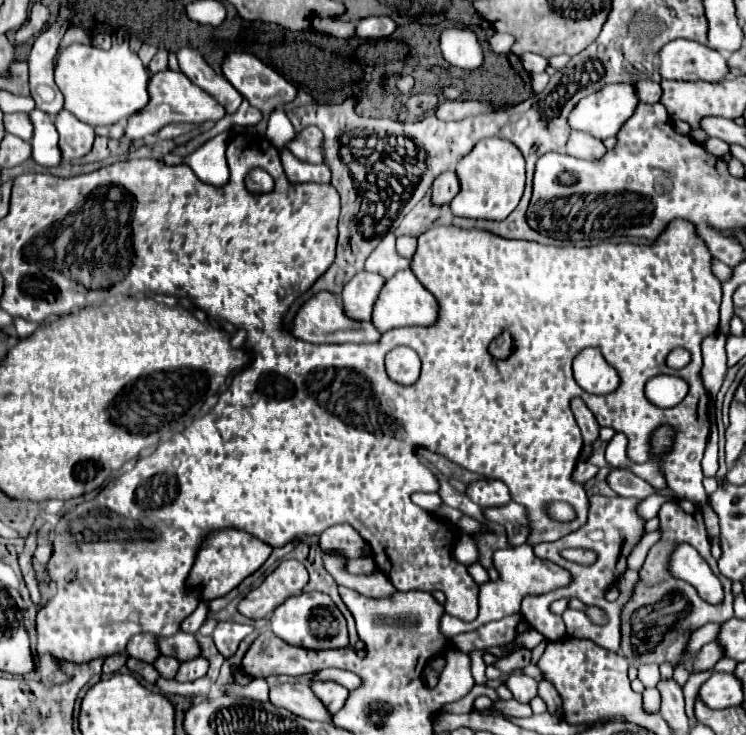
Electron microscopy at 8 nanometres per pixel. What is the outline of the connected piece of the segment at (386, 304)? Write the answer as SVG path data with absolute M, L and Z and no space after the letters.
M400 270L396 272L392 278L386 280L380 296L378 296L378 304L374 306L372 312L372 322L380 332L386 332L388 328L396 328L396 326L432 326L438 320L438 300L434 298L434 294L430 294L414 276L414 272L408 270Z

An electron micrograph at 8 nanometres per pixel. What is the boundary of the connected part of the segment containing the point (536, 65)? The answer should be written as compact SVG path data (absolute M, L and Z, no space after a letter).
M522 54L522 64L526 68L526 72L534 74L534 72L544 72L548 68L548 60L542 58L542 56L536 56L536 54Z

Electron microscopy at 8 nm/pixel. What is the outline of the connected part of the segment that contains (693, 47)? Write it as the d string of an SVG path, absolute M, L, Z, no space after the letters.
M674 40L660 52L660 74L664 80L720 82L730 72L726 58L692 40Z

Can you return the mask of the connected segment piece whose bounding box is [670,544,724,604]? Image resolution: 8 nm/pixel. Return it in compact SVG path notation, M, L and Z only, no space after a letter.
M682 544L674 550L674 556L670 558L670 572L674 572L674 576L680 580L692 584L708 604L720 604L724 600L718 576L692 546Z

